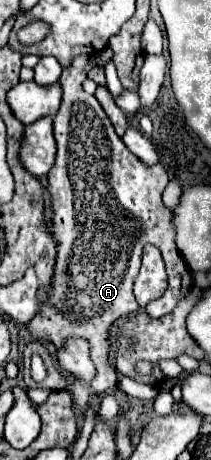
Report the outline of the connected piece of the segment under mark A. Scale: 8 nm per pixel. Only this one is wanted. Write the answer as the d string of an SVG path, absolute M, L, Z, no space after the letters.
M77 56L71 68L65 68L59 78L59 84L63 88L63 98L61 98L61 108L57 116L53 116L57 156L55 156L55 166L47 174L47 180L49 180L47 188L51 194L51 212L53 212L51 236L57 242L57 260L55 260L55 270L53 270L47 302L39 304L39 312L27 324L27 330L33 338L41 342L51 342L57 348L59 344L63 344L63 340L67 340L67 336L79 336L89 340L91 360L97 366L97 376L95 376L95 382L91 384L79 384L79 380L73 382L71 386L73 408L79 412L85 412L91 392L105 392L117 386L117 372L113 370L113 364L109 362L109 332L115 320L119 320L125 314L137 312L137 300L133 296L133 280L139 272L139 258L145 244L153 244L163 252L163 260L169 274L169 288L162 297L147 305L147 314L155 319L169 314L177 306L177 302L185 296L185 292L191 290L193 286L187 264L183 262L175 244L173 212L161 200L161 194L169 182L169 176L161 164L147 166L133 152L129 152L123 140L115 134L113 124L103 112L97 98L83 90L81 84L87 78L87 70L91 66L95 66L95 58Z

